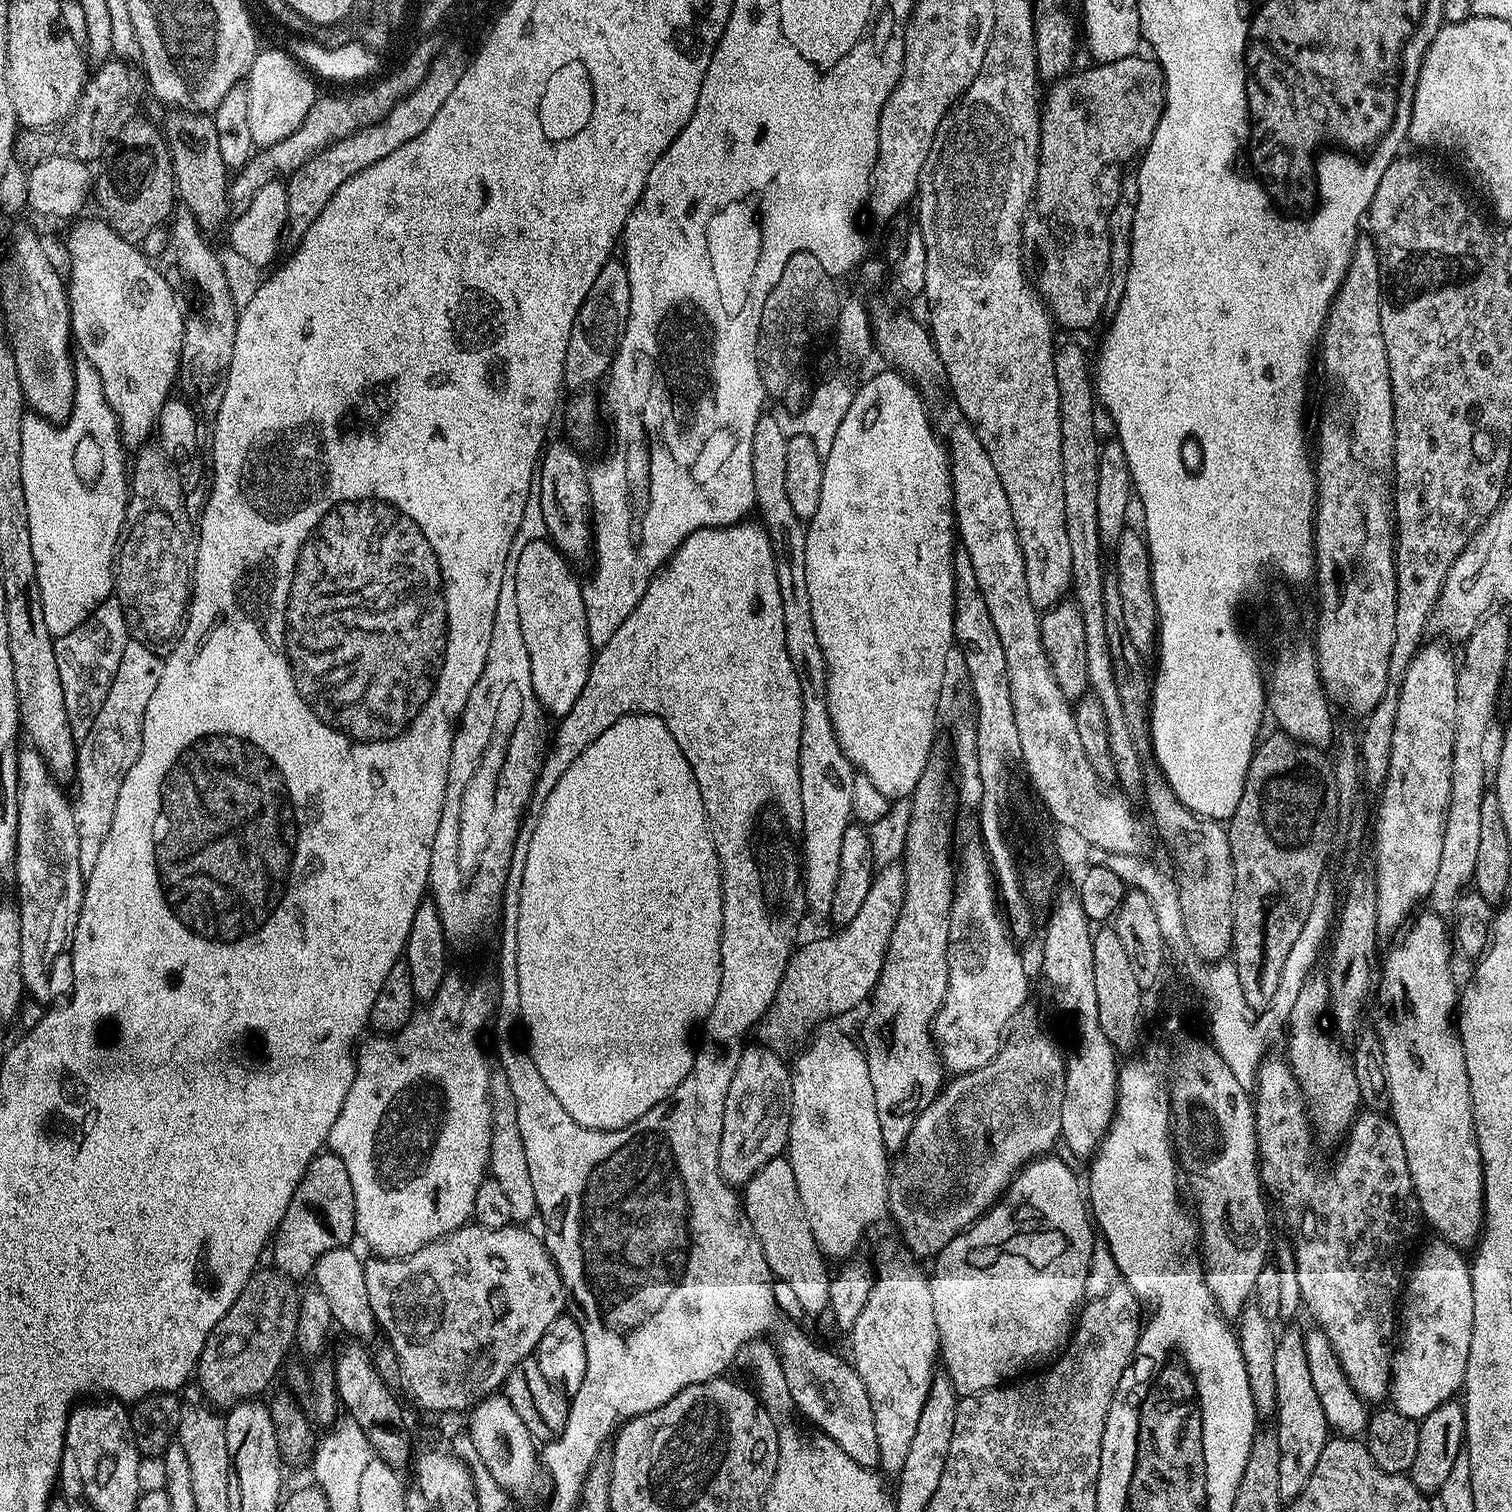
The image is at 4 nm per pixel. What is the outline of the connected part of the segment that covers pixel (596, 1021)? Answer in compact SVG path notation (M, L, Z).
M638 712L630 716L618 718L610 730L602 730L578 758L558 778L554 790L550 790L550 798L546 798L546 806L542 806L542 818L538 818L538 826L534 829L534 838L530 842L530 850L526 854L526 866L522 870L522 890L518 898L518 994L520 995L520 1018L523 1031L528 1031L526 1047L528 1053L534 1058L534 1066L538 1066L538 1074L542 1074L542 1082L550 1086L554 1093L554 1098L562 1102L566 1109L566 1114L578 1122L578 1126L587 1128L597 1128L603 1132L619 1130L633 1124L642 1114L646 1114L655 1104L662 1103L663 1100L671 1096L672 1091L690 1074L692 1061L694 1059L694 1036L692 1031L697 1031L698 1026L703 1025L707 1020L710 1010L714 1006L714 998L718 998L718 986L720 985L720 943L722 942L722 886L720 885L720 859L716 853L716 837L712 835L712 826L708 823L708 815L702 802L702 794L698 790L698 782L694 778L694 770L690 762L686 762L686 754L682 754L682 746L674 742L674 734L666 726L664 720L659 720L657 716L647 716L645 712Z

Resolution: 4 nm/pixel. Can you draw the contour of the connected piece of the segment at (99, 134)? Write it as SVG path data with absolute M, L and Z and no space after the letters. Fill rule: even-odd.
M112 58L101 63L97 68L99 69L96 74L92 75L91 73L85 81L83 93L80 95L80 102L68 119L64 121L62 129L27 129L17 135L13 153L18 164L22 163L25 165L24 167L31 168L54 157L72 157L87 164L94 164L94 161L99 157L100 159L103 157L109 142L119 135L124 125L129 120L135 119L142 82L141 79L139 82L135 72L131 69L133 67L125 61Z

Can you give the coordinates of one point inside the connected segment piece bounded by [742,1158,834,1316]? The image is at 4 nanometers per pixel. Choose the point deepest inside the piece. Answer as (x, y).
(770, 1198)

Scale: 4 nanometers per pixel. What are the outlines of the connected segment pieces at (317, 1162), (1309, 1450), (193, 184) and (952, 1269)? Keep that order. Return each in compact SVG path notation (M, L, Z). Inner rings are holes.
M321 1150L312 1157L306 1174L294 1190L282 1222L276 1228L276 1235L270 1241L271 1263L284 1276L311 1277L316 1260L335 1248L351 1245L356 1231L356 1207L354 1190L350 1186L350 1174L346 1174L346 1162L331 1150Z
M1296 1326L1285 1327L1283 1331L1274 1353L1277 1386L1274 1431L1278 1438L1278 1450L1282 1450L1282 1459L1278 1465L1282 1501L1291 1502L1302 1494L1302 1490L1306 1490L1306 1482L1310 1482L1310 1474L1314 1474L1318 1457L1330 1439L1330 1429L1322 1410L1322 1402L1318 1399L1318 1389L1310 1374L1310 1362L1304 1345L1305 1333L1299 1332Z
M179 110L171 113L162 131L168 141L172 156L172 173L176 179L176 195L179 203L194 217L205 233L220 228L230 216L228 206L229 169L225 167L218 150L218 134L211 119L202 114L189 114Z
M1045 1154L1030 1164L1024 1165L1020 1173L1012 1180L1007 1192L964 1232L958 1233L949 1244L935 1257L936 1269L931 1269L932 1293L934 1294L934 1318L940 1331L942 1358L948 1362L947 1375L961 1393L985 1392L991 1388L1001 1387L1017 1378L1023 1377L1035 1364L1047 1365L1053 1358L1059 1357L1067 1348L1072 1333L1078 1323L1078 1317L1085 1303L1086 1278L1090 1270L1091 1254L1094 1245L1094 1220L1082 1191L1082 1180L1072 1173L1072 1168L1064 1160L1055 1160L1055 1155Z

